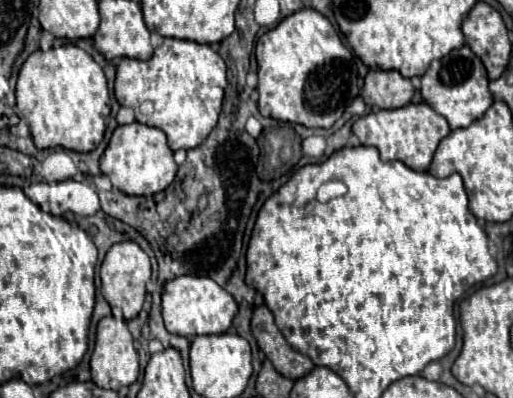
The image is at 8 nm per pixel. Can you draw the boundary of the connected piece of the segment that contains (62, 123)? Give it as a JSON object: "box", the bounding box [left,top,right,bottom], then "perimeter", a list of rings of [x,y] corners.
{"box":[17,44,111,152],"perimeter":[[[63,44],[59,48],[51,48],[49,52],[37,50],[33,52],[17,78],[17,108],[21,116],[27,120],[33,142],[37,148],[55,148],[61,146],[65,150],[73,152],[91,152],[99,146],[105,134],[105,116],[111,112],[109,104],[109,90],[107,90],[107,78],[101,70],[101,66],[81,48],[75,44]]]}

